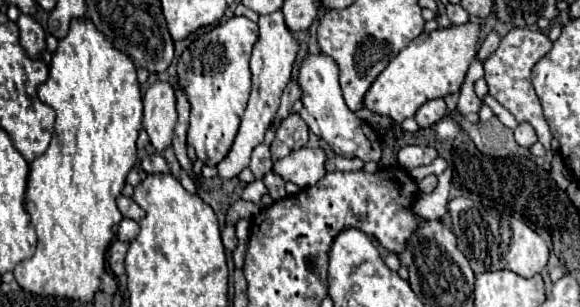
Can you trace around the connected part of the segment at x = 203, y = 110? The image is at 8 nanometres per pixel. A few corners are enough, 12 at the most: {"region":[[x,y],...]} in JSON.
{"region":[[234,16],[178,58],[188,144],[226,158],[252,86],[258,24]]}

